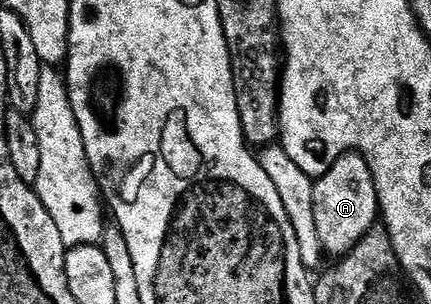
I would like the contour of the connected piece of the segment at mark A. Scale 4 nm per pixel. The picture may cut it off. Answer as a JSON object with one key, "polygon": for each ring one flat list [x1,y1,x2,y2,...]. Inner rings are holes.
{"polygon":[[346,152,336,162,329,164,325,174,313,184,314,223,319,235,324,235,325,243,337,243,341,248,350,249,350,243,356,236,364,237,367,228,380,213,374,175,366,159,357,152]]}

